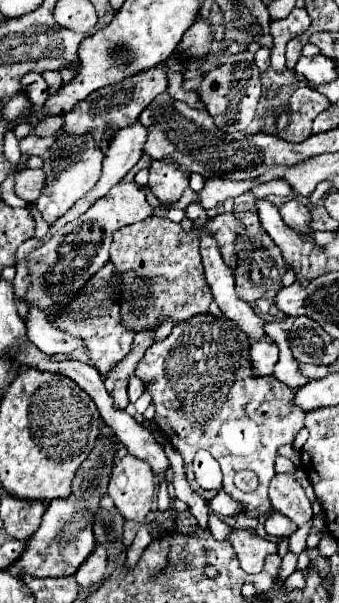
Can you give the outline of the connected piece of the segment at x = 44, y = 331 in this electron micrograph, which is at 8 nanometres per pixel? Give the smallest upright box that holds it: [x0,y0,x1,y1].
[25,304,83,354]

